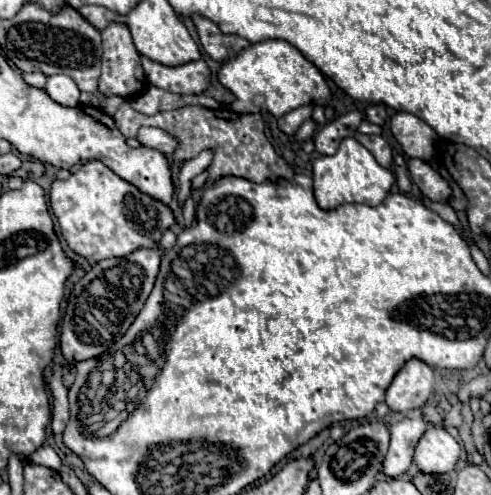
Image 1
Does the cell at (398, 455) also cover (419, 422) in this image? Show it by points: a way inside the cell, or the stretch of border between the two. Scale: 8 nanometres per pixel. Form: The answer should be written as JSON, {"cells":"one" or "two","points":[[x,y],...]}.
{"cells":"one","points":[[400,436]]}

